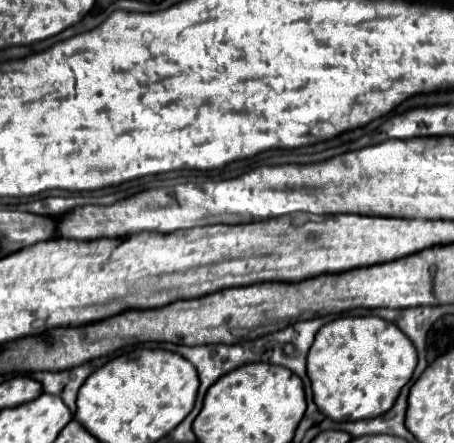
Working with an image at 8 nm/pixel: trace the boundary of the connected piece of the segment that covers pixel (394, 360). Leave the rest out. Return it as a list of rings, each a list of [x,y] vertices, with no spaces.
[[[340,317],[326,323],[308,353],[314,403],[332,421],[372,419],[386,413],[418,363],[414,343],[382,317]]]

